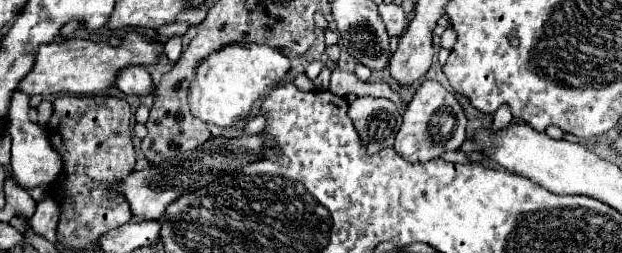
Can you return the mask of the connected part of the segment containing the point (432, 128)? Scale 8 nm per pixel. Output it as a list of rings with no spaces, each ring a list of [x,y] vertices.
[[[424,81],[402,115],[402,127],[396,133],[394,151],[410,163],[426,163],[446,151],[458,151],[464,139],[466,117],[454,93],[448,93],[438,81]]]

